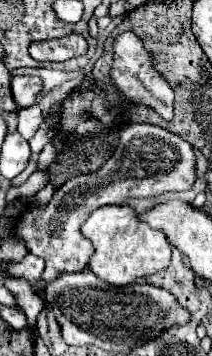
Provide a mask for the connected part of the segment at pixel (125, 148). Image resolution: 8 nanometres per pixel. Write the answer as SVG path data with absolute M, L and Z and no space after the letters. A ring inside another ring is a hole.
M126 124L120 128L118 148L112 154L112 158L100 170L92 174L76 176L68 180L64 186L60 186L52 202L44 208L44 212L24 210L22 218L16 222L16 236L24 240L26 248L32 254L44 258L46 268L44 268L42 282L48 282L50 278L54 278L54 274L78 272L88 266L90 254L94 254L94 246L82 236L80 226L96 208L106 206L106 204L122 204L126 198L134 198L134 196L154 196L154 194L162 194L170 190L190 190L194 182L196 182L196 156L194 156L194 148L186 140L154 124Z

